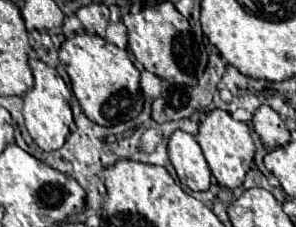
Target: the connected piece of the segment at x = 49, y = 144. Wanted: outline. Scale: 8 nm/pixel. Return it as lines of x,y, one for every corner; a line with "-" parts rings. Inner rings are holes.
29,58
29,66
35,76
35,86
23,96
25,126
41,150
53,152
65,144
65,138
69,134
69,124
73,122
71,106
69,106
67,98
63,96
63,92
69,92
69,88
63,82
63,78
59,76
59,72
51,66
47,66
45,62
41,62
39,58

